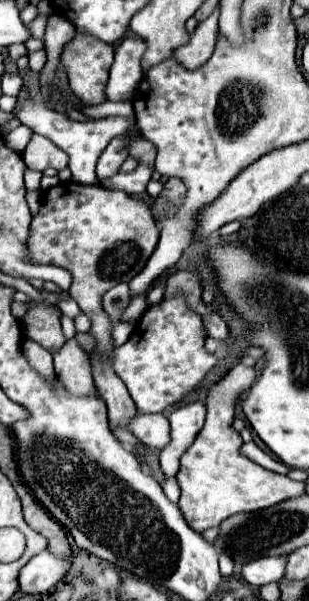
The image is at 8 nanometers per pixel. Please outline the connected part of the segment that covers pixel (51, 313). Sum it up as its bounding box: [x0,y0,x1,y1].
[21,301,67,353]

